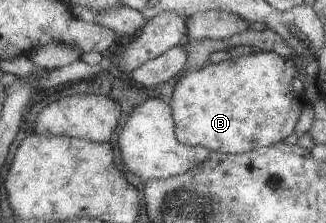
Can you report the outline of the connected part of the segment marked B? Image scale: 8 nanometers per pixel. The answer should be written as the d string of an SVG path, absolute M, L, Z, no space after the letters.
M258 51L250 55L230 57L217 64L186 74L172 91L169 99L173 107L177 138L191 146L202 146L213 152L243 154L273 146L290 137L300 121L304 100L304 79L297 61L276 52Z

